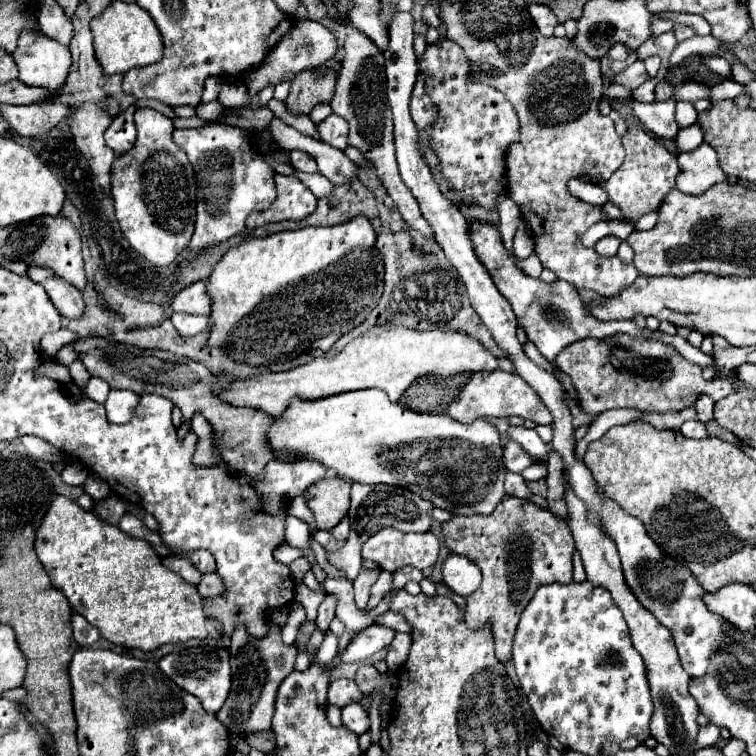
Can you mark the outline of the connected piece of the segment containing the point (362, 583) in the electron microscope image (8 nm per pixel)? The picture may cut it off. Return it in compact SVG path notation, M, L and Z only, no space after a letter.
M364 568L360 570L358 578L354 580L354 596L356 606L364 610L367 606L368 598L370 598L370 588L376 582L376 578L380 576L380 568Z

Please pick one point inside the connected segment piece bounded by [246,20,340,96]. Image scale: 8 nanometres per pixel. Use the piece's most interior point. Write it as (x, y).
(308, 43)

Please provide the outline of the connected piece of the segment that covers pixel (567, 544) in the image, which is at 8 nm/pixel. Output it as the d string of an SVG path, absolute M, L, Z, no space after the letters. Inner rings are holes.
M508 494L496 506L494 514L454 516L450 522L442 524L442 534L450 552L468 554L468 558L472 558L482 570L480 588L466 598L466 624L472 630L478 630L492 620L496 656L500 662L506 662L510 658L516 622L536 588L552 582L572 582L572 554L576 550L574 538L568 526L558 518L552 518L546 508ZM452 528L454 532L460 532L460 536L454 536Z

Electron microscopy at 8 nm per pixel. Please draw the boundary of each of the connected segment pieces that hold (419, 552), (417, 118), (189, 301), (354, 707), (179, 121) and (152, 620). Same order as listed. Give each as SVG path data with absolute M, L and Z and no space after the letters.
M382 528L362 546L362 558L378 562L384 570L396 572L402 566L430 568L436 562L440 538L434 534L406 534L392 528Z
M418 74L414 92L412 92L412 100L410 100L410 110L412 110L412 120L416 122L416 126L422 130L426 126L432 126L436 122L436 106L432 104L432 100L426 94L426 82L424 82L424 74Z
M194 282L188 284L186 288L178 290L176 294L170 296L170 308L172 312L182 312L182 314L210 314L210 298L204 290L204 282Z
M348 704L342 708L342 724L356 734L362 734L370 728L368 714L360 704Z
M172 118L172 122L174 122L174 128L196 128L196 126L204 126L204 124L208 124L206 120L202 120L202 118Z
M56 496L50 510L42 518L42 524L36 532L34 550L52 584L68 598L72 610L82 614L92 626L100 630L106 640L114 644L150 652L164 644L180 644L190 638L206 638L208 634L204 600L196 586L184 582L176 572L166 570L146 540L124 534L118 526L104 522L94 512L82 510L66 496Z

